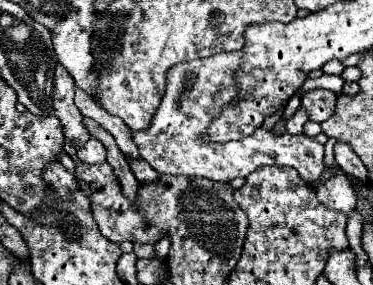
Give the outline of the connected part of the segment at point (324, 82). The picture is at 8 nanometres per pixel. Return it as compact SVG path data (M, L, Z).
M322 74L320 78L311 79L307 78L299 90L299 93L303 95L309 90L316 88L326 88L326 90L332 90L336 94L342 92L342 86L344 86L344 80L340 76L328 76L328 74Z

